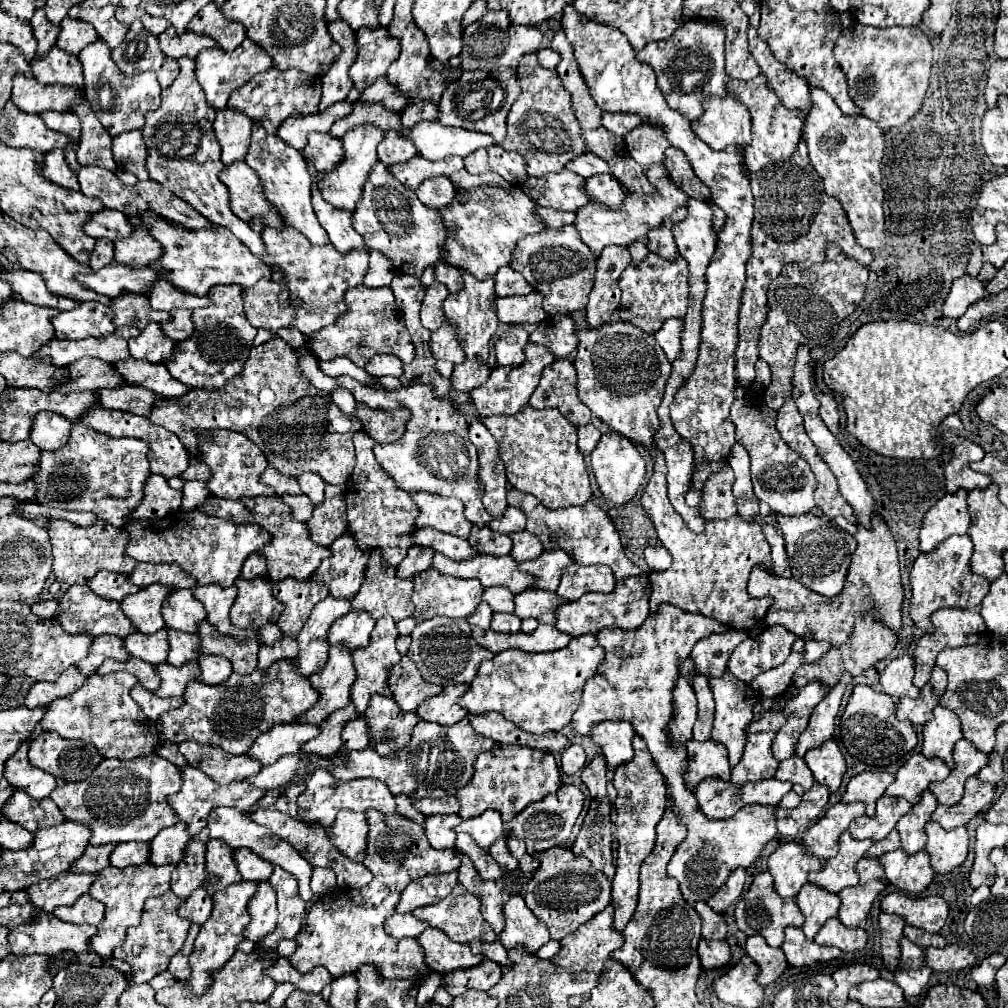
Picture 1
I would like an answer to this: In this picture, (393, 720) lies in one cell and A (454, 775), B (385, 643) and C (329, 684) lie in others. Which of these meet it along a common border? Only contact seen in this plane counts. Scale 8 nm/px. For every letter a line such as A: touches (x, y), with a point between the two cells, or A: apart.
A: touches (397, 750)
B: touches (371, 696)
C: apart

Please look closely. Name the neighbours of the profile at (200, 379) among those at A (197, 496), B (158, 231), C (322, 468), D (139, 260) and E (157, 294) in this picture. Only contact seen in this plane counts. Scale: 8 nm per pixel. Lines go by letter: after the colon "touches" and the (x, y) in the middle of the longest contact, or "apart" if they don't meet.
A: apart
B: touches (227, 283)
C: touches (228, 379)
D: apart
E: touches (205, 306)

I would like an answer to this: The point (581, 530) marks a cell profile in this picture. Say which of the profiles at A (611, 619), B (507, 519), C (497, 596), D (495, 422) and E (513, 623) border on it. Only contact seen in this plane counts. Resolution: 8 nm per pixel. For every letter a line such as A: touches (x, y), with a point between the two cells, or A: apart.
A: touches (632, 576)
B: touches (523, 513)
C: apart
D: touches (545, 505)
E: apart

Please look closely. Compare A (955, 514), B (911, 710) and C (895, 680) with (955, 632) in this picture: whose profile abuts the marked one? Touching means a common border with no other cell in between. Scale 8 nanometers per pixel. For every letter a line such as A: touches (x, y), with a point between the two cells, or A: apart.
A: apart
B: touches (929, 678)
C: touches (914, 671)

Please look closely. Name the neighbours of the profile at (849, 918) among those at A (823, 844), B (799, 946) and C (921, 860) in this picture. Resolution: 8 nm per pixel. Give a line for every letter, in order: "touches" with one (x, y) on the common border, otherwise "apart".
A: apart
B: apart
C: touches (883, 870)

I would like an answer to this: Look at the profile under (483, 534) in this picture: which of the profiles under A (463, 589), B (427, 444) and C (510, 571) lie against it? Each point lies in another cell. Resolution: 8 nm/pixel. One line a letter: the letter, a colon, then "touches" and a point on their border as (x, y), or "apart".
A: apart
B: touches (480, 526)
C: touches (493, 555)

